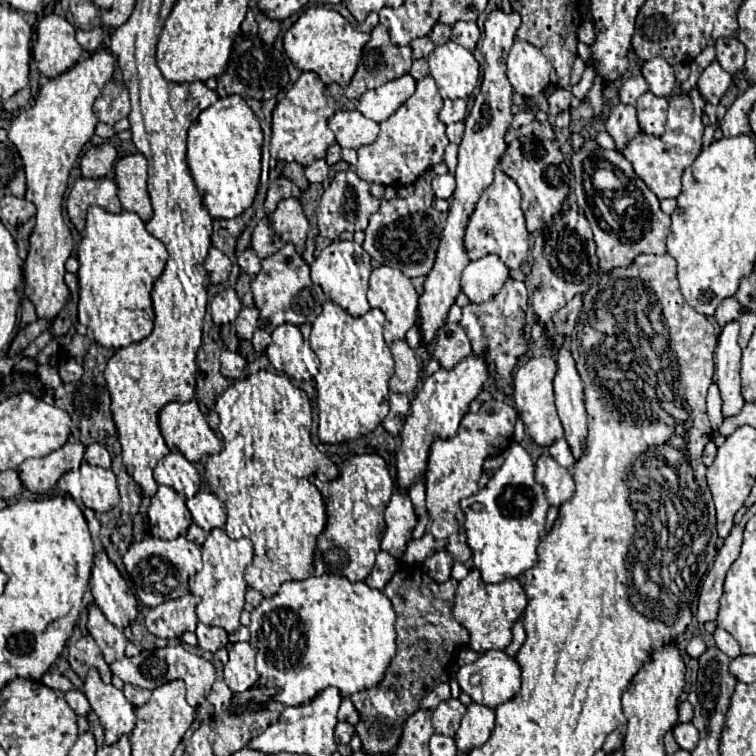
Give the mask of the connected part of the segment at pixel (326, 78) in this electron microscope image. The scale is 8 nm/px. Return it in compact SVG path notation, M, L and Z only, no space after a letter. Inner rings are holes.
M311 6L285 32L283 46L287 56L299 70L315 72L325 84L337 82L341 88L345 88L357 70L357 64L361 60L361 52L367 40L369 40L369 34L355 30L337 10L325 8L325 6Z

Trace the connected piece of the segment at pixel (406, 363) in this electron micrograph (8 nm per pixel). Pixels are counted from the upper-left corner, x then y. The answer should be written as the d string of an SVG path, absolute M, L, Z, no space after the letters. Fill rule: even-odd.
M405 340L393 342L391 352L395 358L395 376L389 382L389 390L411 394L419 382L419 362L415 358L415 352Z

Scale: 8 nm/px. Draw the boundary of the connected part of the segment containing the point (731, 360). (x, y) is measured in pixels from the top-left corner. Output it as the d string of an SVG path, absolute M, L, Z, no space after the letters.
M731 320L723 326L719 334L719 344L715 348L715 376L723 398L723 416L735 416L745 404L741 396L741 348L737 344L739 322Z

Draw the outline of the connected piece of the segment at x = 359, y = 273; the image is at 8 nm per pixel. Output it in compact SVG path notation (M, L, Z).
M333 240L327 248L319 252L315 262L311 264L311 280L319 284L323 292L351 316L363 316L365 312L371 310L367 302L371 272L373 272L371 256L363 250L363 246L357 242L343 242L343 240Z

